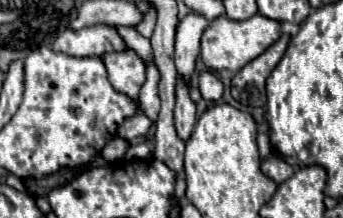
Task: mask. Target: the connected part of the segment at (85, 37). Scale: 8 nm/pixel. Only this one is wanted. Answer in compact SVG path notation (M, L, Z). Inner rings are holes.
M97 24L91 28L81 28L81 30L71 30L67 28L55 42L53 50L63 52L67 56L103 56L105 52L113 50L125 50L125 42L117 34L115 28Z

